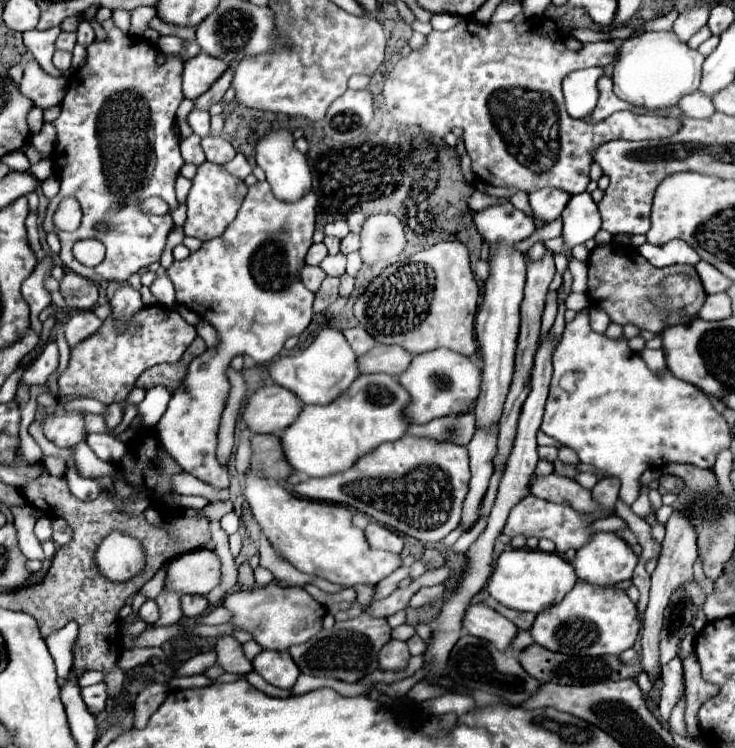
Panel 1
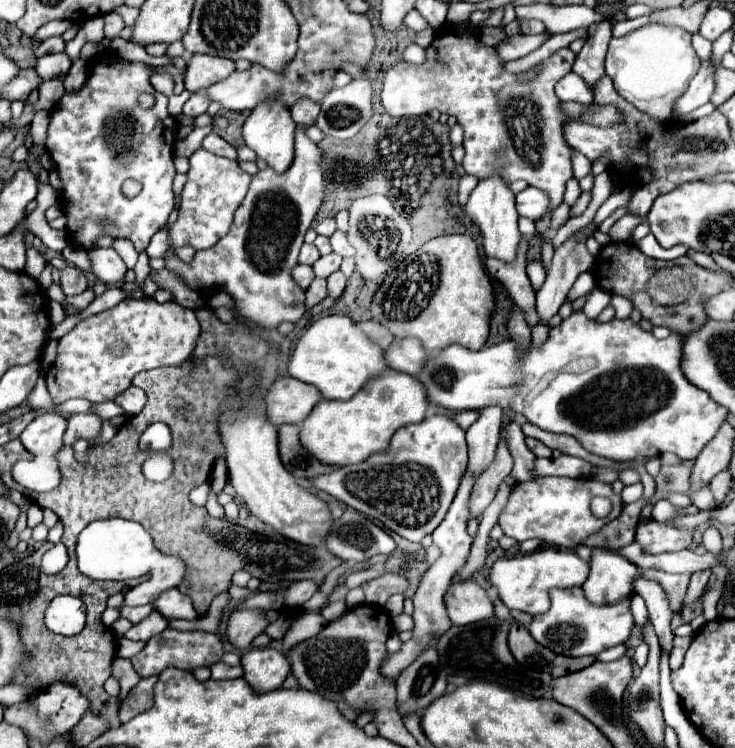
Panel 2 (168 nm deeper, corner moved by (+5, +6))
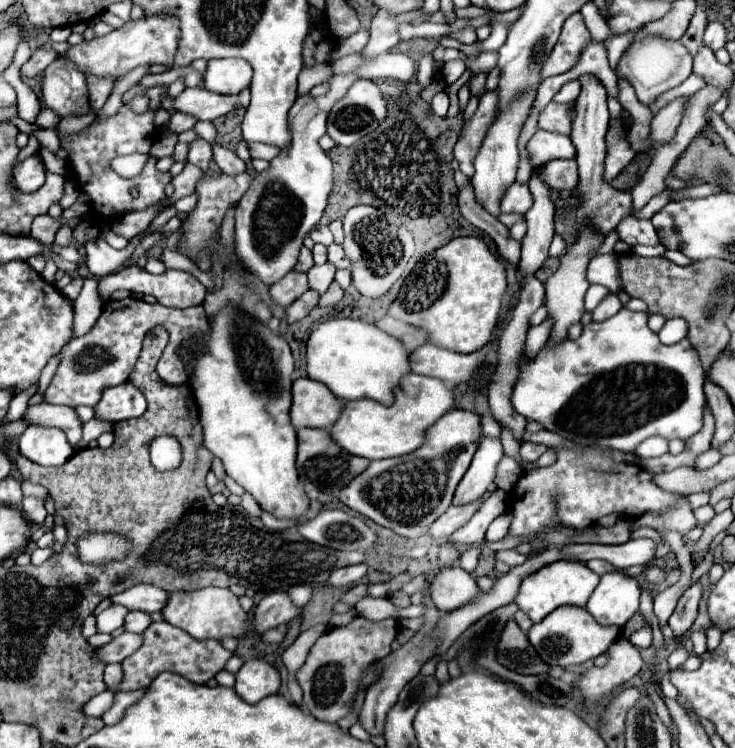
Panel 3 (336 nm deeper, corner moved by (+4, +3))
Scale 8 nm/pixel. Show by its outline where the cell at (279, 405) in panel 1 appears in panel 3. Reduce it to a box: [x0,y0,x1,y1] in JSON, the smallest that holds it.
[290,379,342,429]

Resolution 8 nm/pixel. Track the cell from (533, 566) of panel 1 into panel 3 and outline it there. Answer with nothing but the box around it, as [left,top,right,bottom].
[514,559,600,623]

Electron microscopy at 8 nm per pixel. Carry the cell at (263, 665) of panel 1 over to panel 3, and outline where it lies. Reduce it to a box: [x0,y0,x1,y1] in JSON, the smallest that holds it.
[236,659,280,703]

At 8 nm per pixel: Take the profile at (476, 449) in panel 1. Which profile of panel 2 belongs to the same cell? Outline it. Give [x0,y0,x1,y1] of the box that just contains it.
[381,476,475,678]

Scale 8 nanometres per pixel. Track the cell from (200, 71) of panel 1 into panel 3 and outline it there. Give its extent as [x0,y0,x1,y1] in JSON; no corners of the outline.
[202,59,252,95]

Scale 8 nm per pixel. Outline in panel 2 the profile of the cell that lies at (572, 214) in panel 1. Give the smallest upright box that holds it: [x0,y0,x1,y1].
[565,178,581,206]

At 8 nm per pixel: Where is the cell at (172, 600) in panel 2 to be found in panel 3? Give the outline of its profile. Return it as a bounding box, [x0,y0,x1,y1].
[112,583,170,613]

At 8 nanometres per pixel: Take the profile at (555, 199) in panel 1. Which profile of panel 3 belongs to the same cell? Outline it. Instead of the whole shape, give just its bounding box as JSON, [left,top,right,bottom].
[502,183,534,213]

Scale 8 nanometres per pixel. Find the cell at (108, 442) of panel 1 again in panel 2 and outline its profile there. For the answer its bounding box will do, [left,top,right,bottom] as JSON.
[65,414,101,446]

